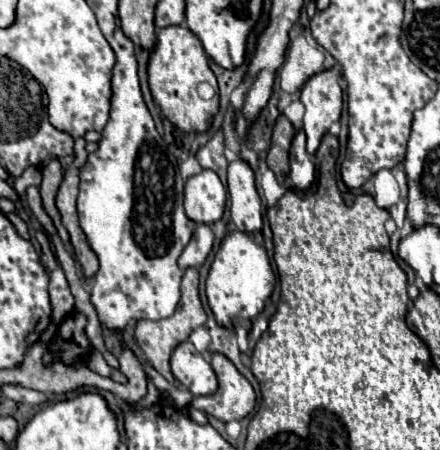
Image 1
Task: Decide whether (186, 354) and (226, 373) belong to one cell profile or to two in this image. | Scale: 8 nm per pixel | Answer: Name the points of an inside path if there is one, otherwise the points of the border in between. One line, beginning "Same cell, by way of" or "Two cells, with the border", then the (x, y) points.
Two cells, with the border (194, 397), (208, 396), (209, 394), (214, 394), (217, 391), (218, 380), (211, 364)

